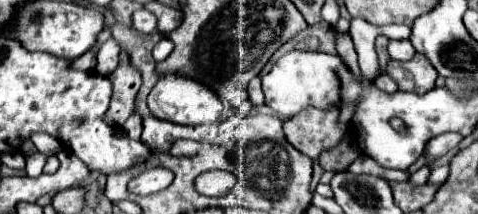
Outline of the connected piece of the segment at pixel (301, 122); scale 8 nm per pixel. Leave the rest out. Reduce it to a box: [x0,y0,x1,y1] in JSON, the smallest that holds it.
[285,108,349,160]

